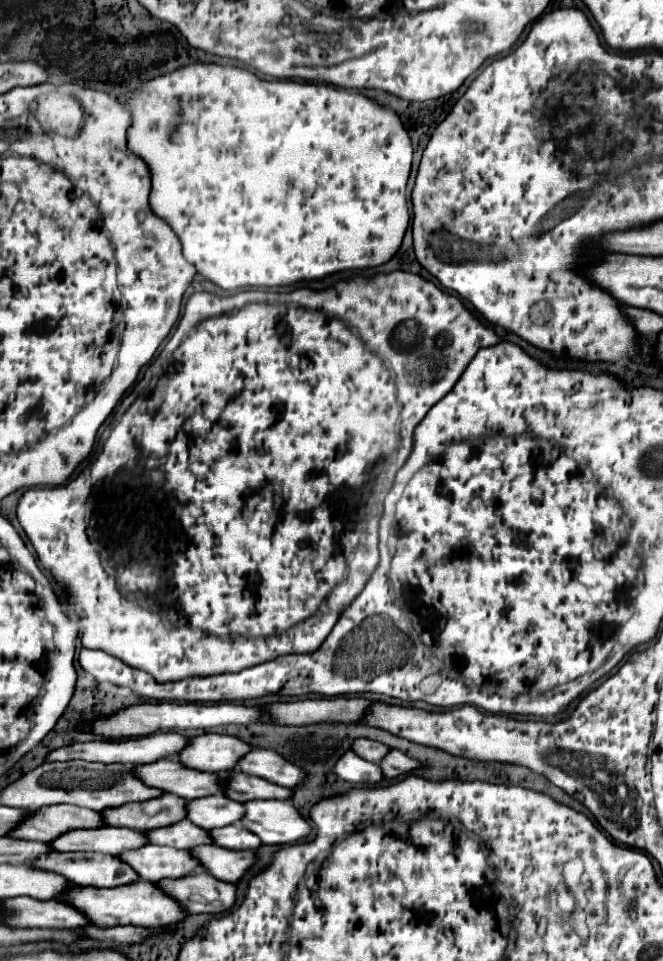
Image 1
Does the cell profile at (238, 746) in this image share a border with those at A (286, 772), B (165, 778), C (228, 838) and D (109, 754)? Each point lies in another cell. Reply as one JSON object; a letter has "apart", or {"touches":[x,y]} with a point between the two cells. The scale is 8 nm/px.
{"A":{"touches":[241,757]},"B":{"touches":[194,768]},"C":"apart","D":{"touches":[182,748]}}

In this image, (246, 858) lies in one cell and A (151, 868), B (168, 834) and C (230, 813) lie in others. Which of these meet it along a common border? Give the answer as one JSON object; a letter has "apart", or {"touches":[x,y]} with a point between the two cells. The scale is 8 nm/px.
{"A":{"touches":[195,859]},"B":{"touches":[199,845]},"C":"apart"}

